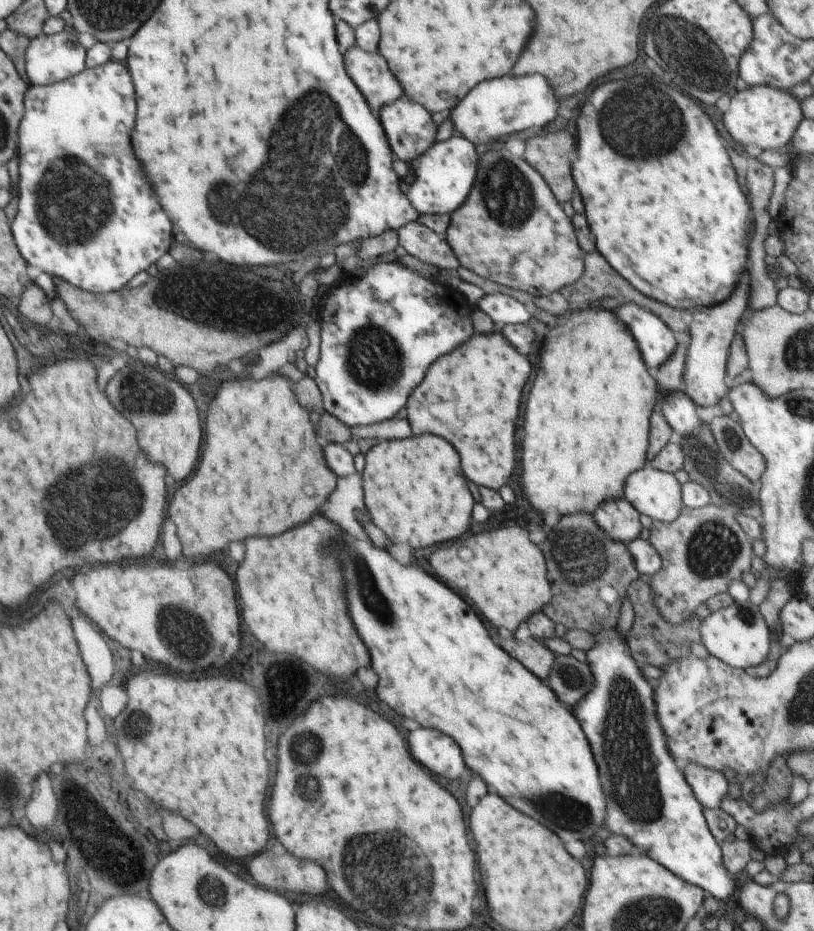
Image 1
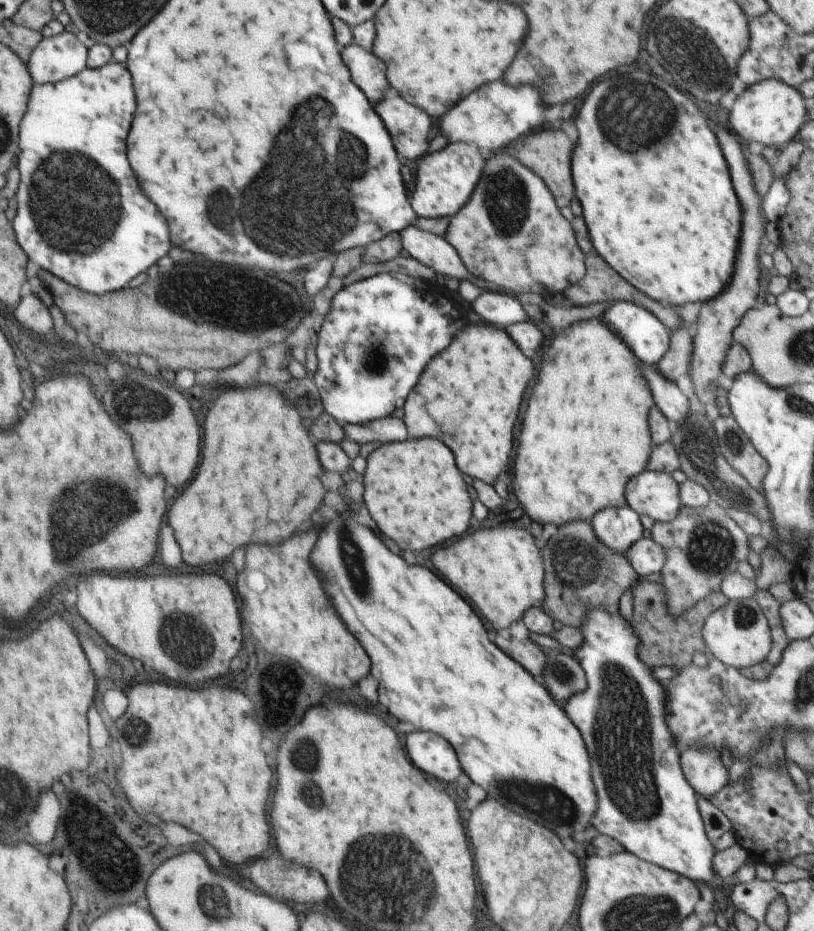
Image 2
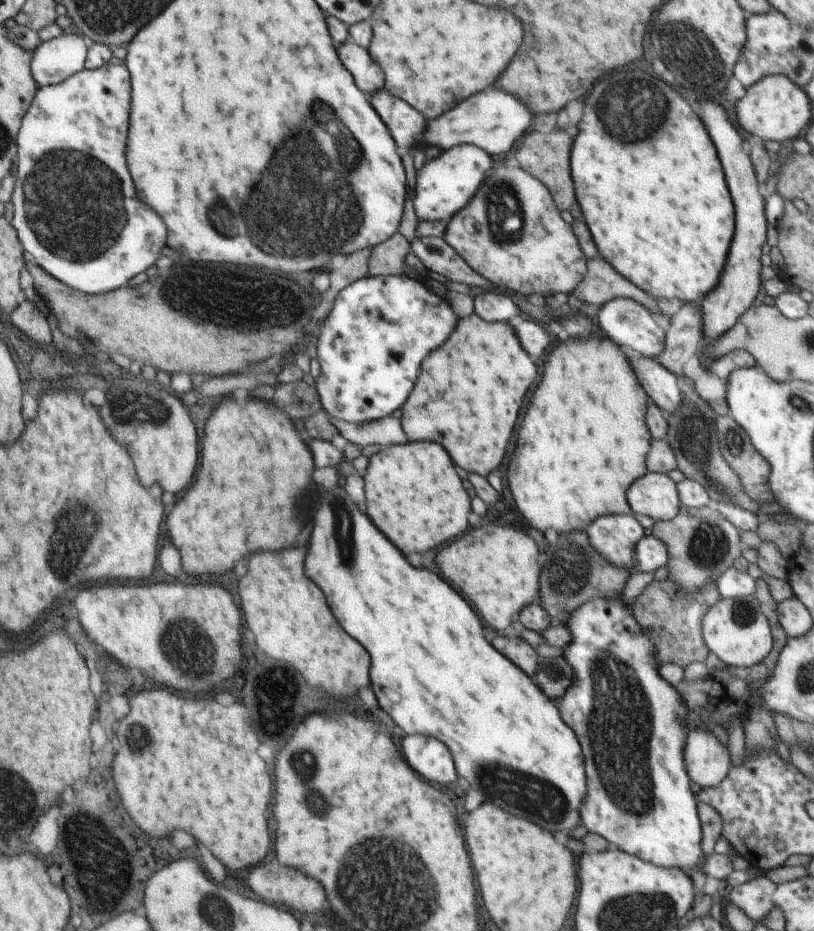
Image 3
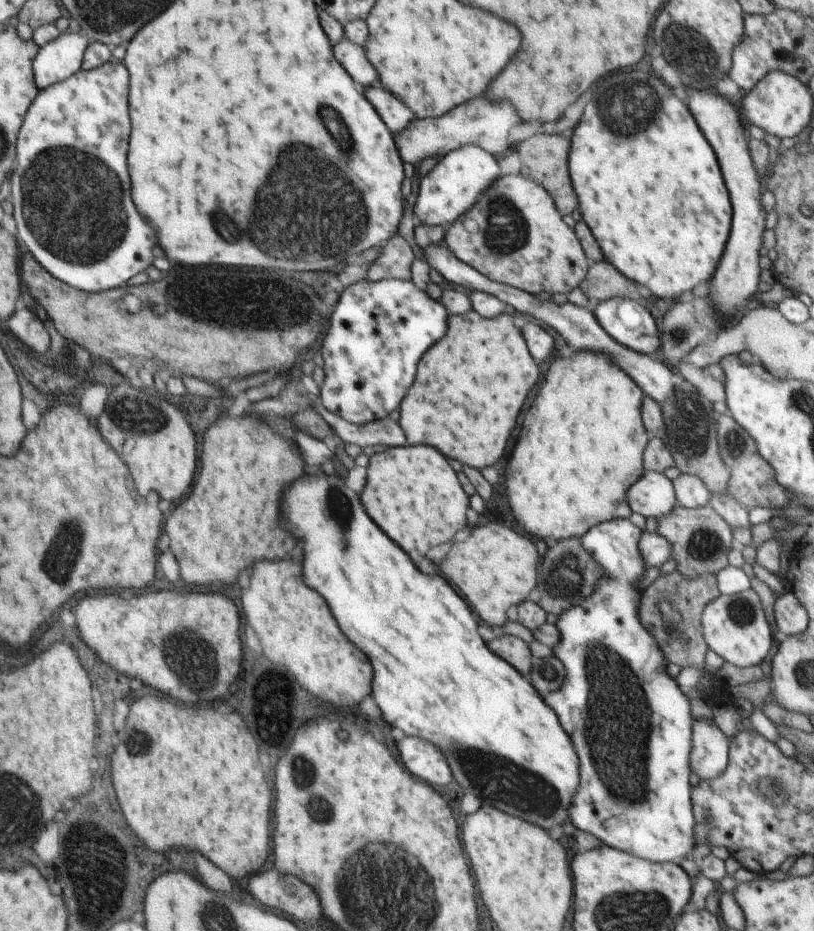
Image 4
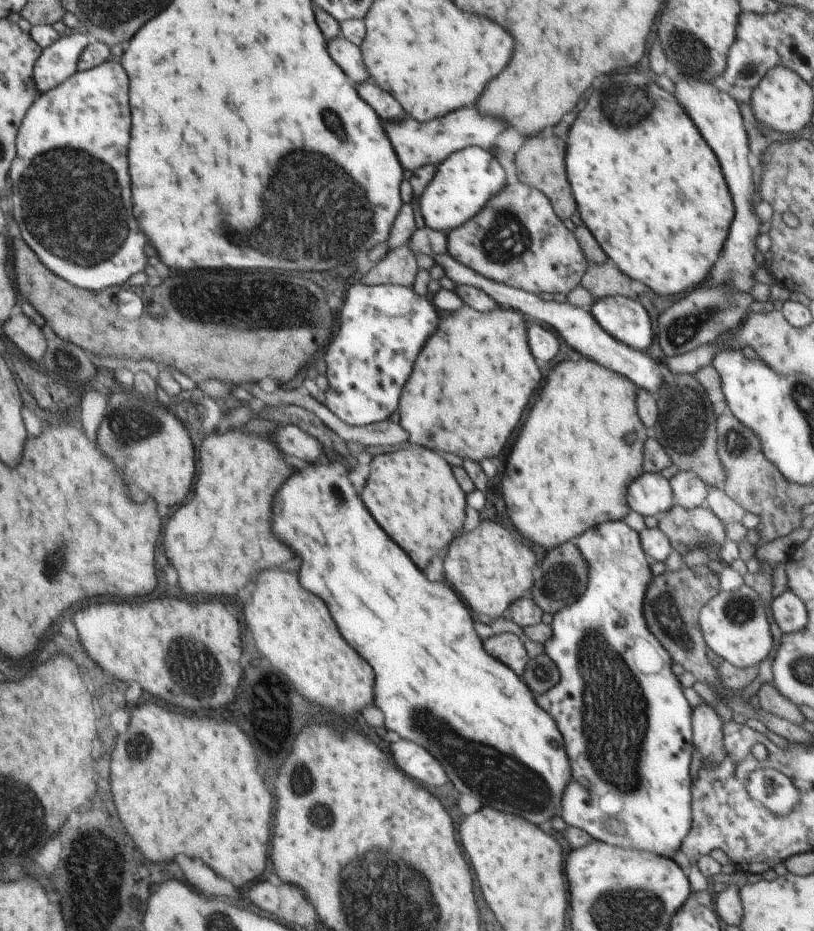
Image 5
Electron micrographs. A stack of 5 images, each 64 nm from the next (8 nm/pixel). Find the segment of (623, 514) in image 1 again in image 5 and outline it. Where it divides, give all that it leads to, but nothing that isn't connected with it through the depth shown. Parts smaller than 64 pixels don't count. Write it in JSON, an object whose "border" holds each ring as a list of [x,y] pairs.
{"border":[[[609,521],[586,530],[576,540],[576,546],[582,552],[582,558],[586,560],[586,564],[590,568],[587,591],[576,602],[564,606],[562,610],[558,610],[554,614],[551,624],[553,636],[543,645],[545,655],[550,656],[550,660],[558,668],[560,678],[556,686],[538,696],[538,706],[542,706],[542,710],[546,710],[554,718],[554,722],[566,742],[566,754],[572,764],[570,766],[572,778],[570,778],[570,786],[566,786],[564,796],[562,796],[562,816],[560,817],[564,818],[567,825],[586,832],[596,841],[671,859],[670,853],[682,850],[682,842],[685,841],[692,828],[690,765],[695,747],[693,746],[692,709],[684,697],[684,688],[680,684],[679,678],[671,670],[672,662],[669,653],[648,630],[644,612],[642,612],[646,590],[653,578],[650,574],[650,560],[642,550],[639,533],[634,528],[630,528],[625,521]]]}

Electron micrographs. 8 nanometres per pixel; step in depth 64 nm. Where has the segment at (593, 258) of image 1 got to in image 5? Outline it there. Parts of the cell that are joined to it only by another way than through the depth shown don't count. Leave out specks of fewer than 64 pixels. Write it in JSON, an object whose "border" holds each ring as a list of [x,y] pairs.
{"border":[[[611,262],[589,265],[581,281],[595,300],[608,297],[625,297],[637,300],[632,290],[632,279],[624,275]]]}

